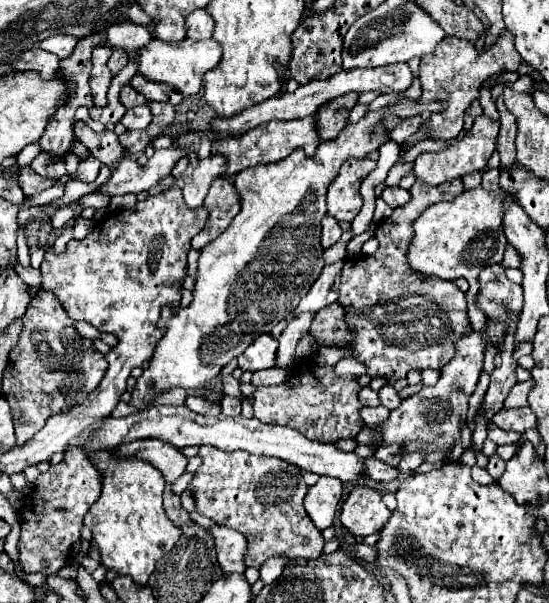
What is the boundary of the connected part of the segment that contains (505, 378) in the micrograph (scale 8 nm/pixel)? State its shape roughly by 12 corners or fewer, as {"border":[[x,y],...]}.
{"border":[[514,331],[502,343],[482,411],[490,419],[516,383]]}

